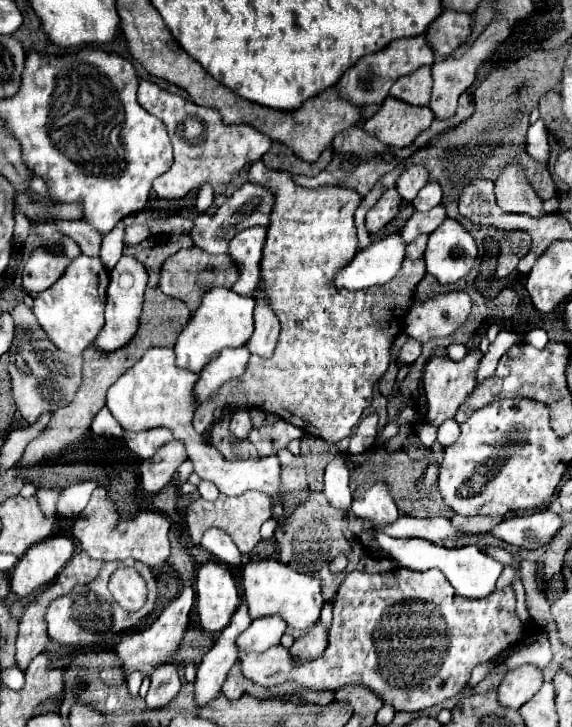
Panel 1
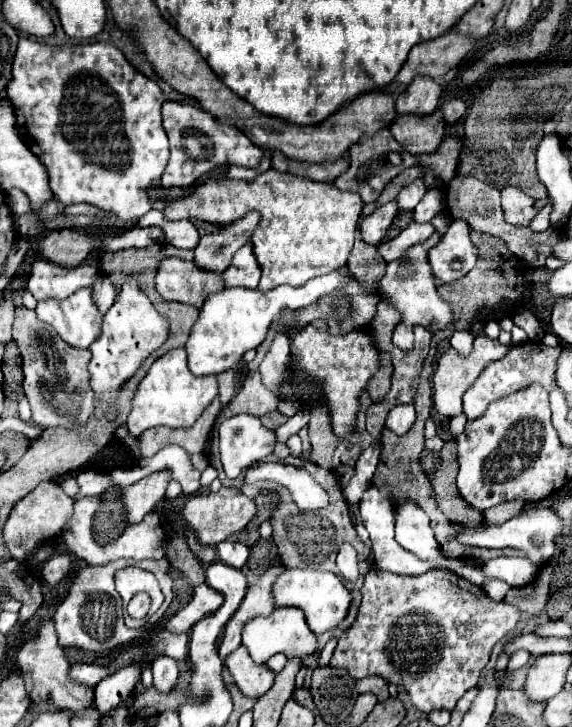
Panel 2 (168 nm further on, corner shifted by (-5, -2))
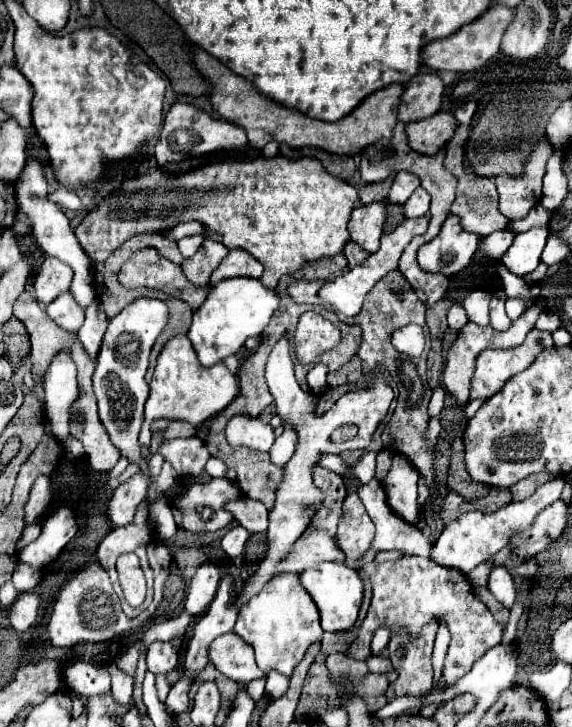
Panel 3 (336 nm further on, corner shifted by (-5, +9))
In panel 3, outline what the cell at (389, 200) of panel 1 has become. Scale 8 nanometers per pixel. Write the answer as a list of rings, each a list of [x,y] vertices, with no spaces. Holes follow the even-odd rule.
[[[387,201],[359,205],[349,221],[351,241],[361,245],[367,253],[375,253],[379,249],[379,237],[383,233],[385,217],[387,217]]]

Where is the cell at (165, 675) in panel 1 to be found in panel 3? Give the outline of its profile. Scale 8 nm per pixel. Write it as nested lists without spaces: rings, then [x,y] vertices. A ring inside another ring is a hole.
[[[155,641],[147,651],[147,669],[155,675],[171,671],[177,665],[177,661],[179,661],[179,655],[171,643]]]

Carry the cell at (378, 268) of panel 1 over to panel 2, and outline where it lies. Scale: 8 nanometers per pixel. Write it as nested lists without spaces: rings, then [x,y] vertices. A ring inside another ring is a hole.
[[[339,268],[335,272],[329,272],[325,276],[309,280],[305,286],[291,288],[291,286],[277,286],[271,292],[261,292],[261,290],[249,290],[249,288],[225,288],[213,296],[209,296],[199,312],[199,320],[195,322],[191,336],[185,344],[187,356],[189,356],[189,368],[197,376],[207,376],[207,374],[221,374],[229,370],[233,364],[237,364],[243,354],[251,348],[257,348],[263,340],[265,334],[271,326],[271,322],[281,314],[281,310],[291,308],[303,308],[315,302],[317,298],[333,292],[333,290],[343,290],[355,282],[351,276],[349,268]]]

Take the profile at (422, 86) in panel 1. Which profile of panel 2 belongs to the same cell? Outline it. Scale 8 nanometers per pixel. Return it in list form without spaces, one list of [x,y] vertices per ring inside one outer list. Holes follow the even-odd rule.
[[[417,76],[405,92],[399,94],[397,98],[397,114],[417,114],[417,116],[427,116],[433,114],[439,106],[439,98],[443,94],[443,88],[427,76]]]

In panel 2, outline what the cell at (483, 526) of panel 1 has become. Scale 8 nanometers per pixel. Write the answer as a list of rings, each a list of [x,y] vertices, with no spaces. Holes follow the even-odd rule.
[[[511,500],[511,502],[505,502],[505,504],[499,504],[495,508],[489,508],[483,512],[483,520],[487,524],[495,524],[495,526],[501,526],[505,524],[507,520],[511,520],[513,516],[519,516],[523,512],[523,506],[525,502],[523,500]]]

